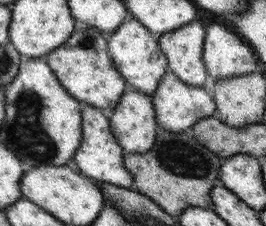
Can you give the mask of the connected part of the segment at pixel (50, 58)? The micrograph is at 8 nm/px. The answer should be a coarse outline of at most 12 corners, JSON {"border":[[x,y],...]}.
{"border":[[76,22],[44,57],[83,105],[106,113],[129,89],[110,41]]}

